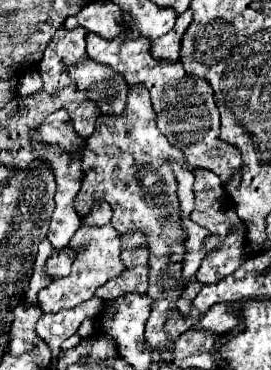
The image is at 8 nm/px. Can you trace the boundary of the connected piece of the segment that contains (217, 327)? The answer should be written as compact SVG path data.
M217 303L195 323L193 329L213 331L213 333L221 335L221 333L231 331L237 323L239 323L239 319L237 319L237 313L233 311L233 307L229 303Z

